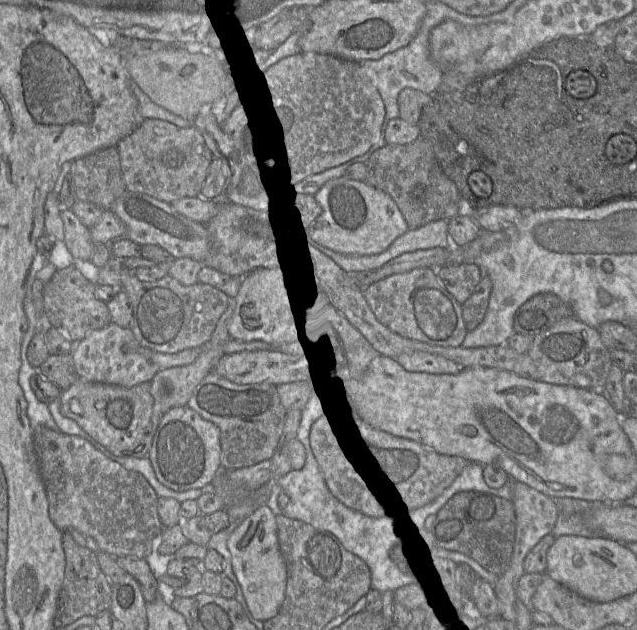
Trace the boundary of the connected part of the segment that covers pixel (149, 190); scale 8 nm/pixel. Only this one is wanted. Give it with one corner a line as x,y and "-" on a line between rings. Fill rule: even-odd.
160,119
141,120
116,148
126,190
167,203
184,197
198,197
213,159
196,127
179,128

